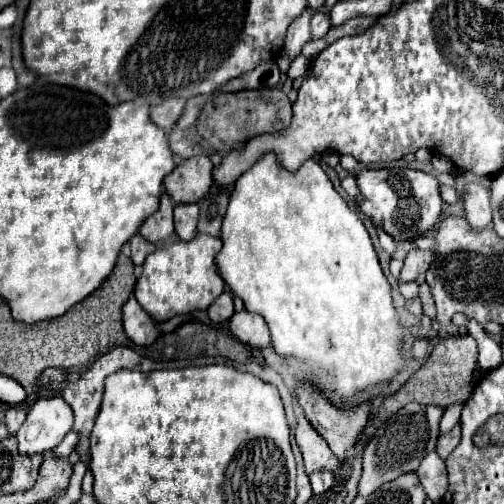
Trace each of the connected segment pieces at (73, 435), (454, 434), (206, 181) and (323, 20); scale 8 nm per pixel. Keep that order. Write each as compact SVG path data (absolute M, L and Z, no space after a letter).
M70 431L64 439L62 439L62 443L52 451L54 455L58 455L58 457L62 457L62 459L66 459L72 451L74 451L74 447L80 443L80 433L76 433L76 431Z
M454 425L448 433L440 435L438 445L436 445L436 451L438 451L438 455L440 455L442 459L446 459L458 443L460 443L460 425Z
M208 155L190 157L164 179L166 193L176 205L198 203L212 187L212 171L214 165Z
M322 11L314 13L314 17L312 17L312 23L310 23L312 39L320 39L320 37L324 37L324 35L328 33L328 29L330 29L328 15L326 15L326 13L322 13Z

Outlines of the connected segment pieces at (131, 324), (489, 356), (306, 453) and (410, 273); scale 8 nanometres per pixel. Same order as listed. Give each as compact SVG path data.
M130 297L122 307L122 321L124 321L126 335L136 345L150 345L160 337L160 329L156 321L138 305L134 297Z
M468 321L468 333L478 341L478 365L486 371L496 369L502 363L502 349L498 341L488 337L476 321Z
M298 415L298 425L296 425L296 443L302 451L304 463L306 463L306 473L328 469L328 471L338 471L340 463L334 459L328 443L318 435L318 431L308 423L306 415Z
M417 250L408 253L404 259L404 269L400 273L400 281L416 281L418 275L426 273L427 267L434 262L434 254L430 250Z

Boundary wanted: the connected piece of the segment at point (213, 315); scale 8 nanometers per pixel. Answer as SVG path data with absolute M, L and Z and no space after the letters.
M222 293L210 307L208 307L208 317L214 323L222 323L226 319L230 319L234 313L234 305L232 305L232 295L230 293Z

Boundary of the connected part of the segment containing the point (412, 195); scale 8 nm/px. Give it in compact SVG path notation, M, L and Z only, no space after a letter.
M364 169L356 175L356 183L362 193L358 199L360 211L394 241L412 241L432 231L440 221L444 201L438 179L430 173L416 169Z

